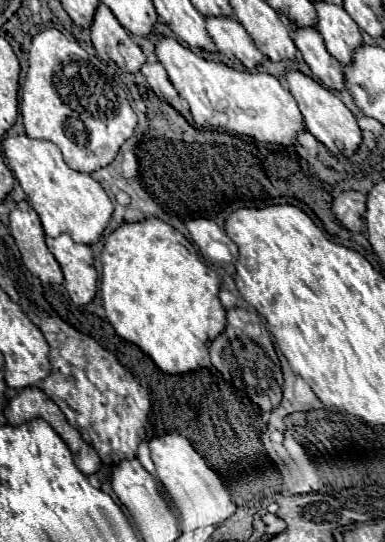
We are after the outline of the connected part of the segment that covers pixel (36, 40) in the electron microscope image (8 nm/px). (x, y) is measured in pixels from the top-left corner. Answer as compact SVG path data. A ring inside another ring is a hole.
M49 28L33 36L27 62L29 70L21 90L21 116L27 136L51 140L53 144L57 144L59 150L63 152L67 166L77 172L91 174L99 168L109 166L115 160L121 144L133 136L137 128L137 116L129 106L125 90L119 86L113 74L109 74L107 64L97 56L85 52L77 40L67 38L57 28Z

